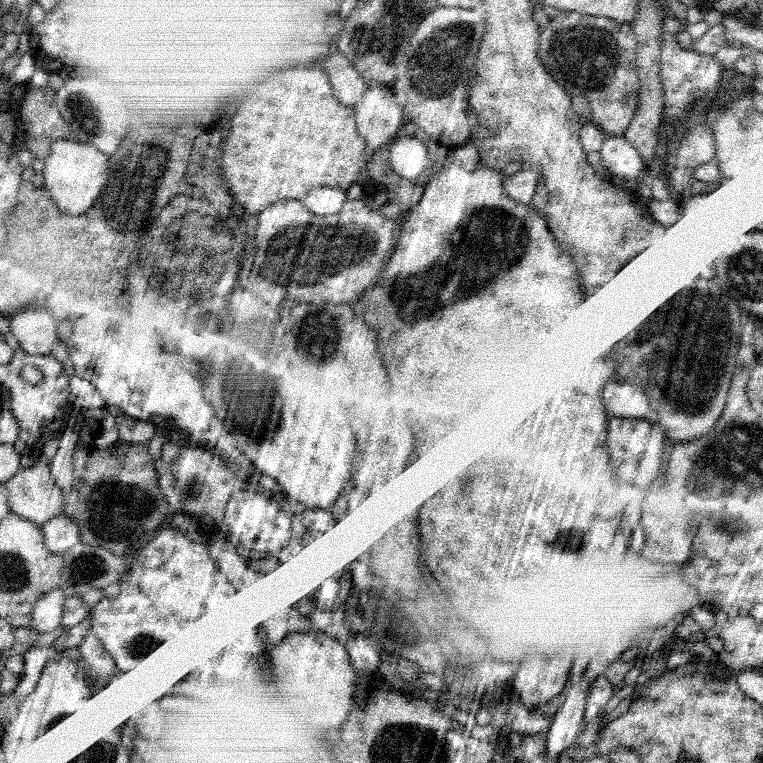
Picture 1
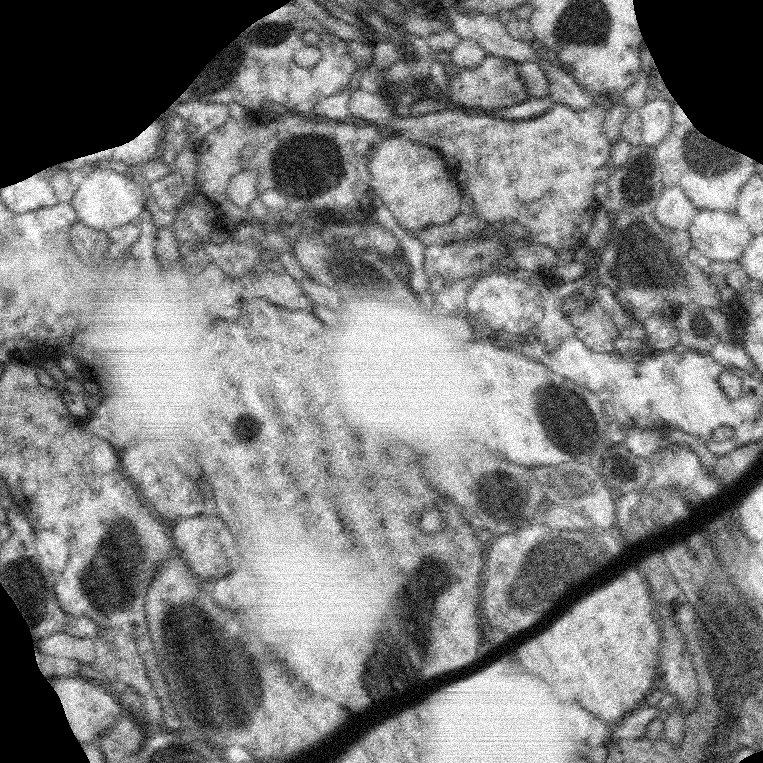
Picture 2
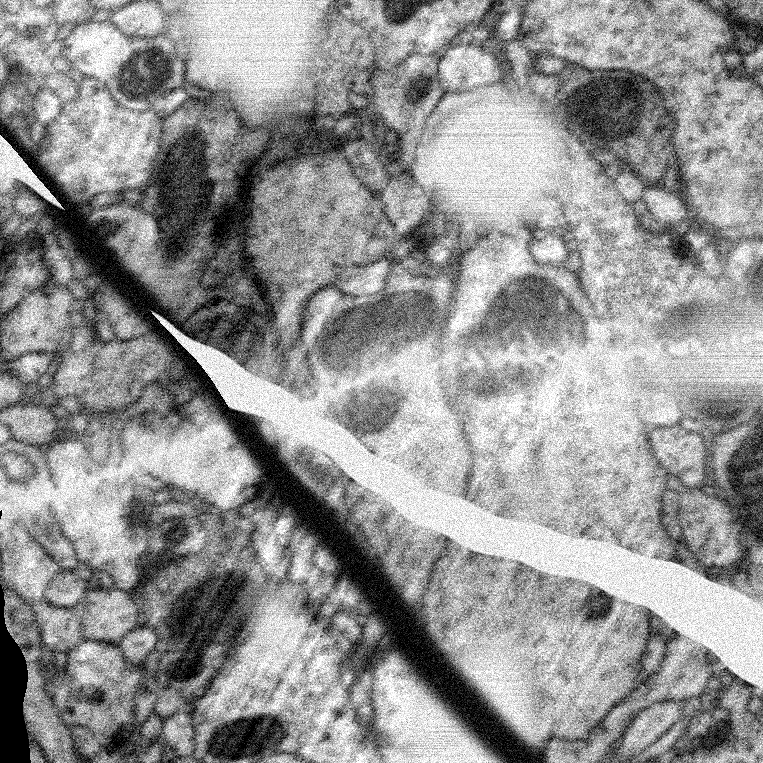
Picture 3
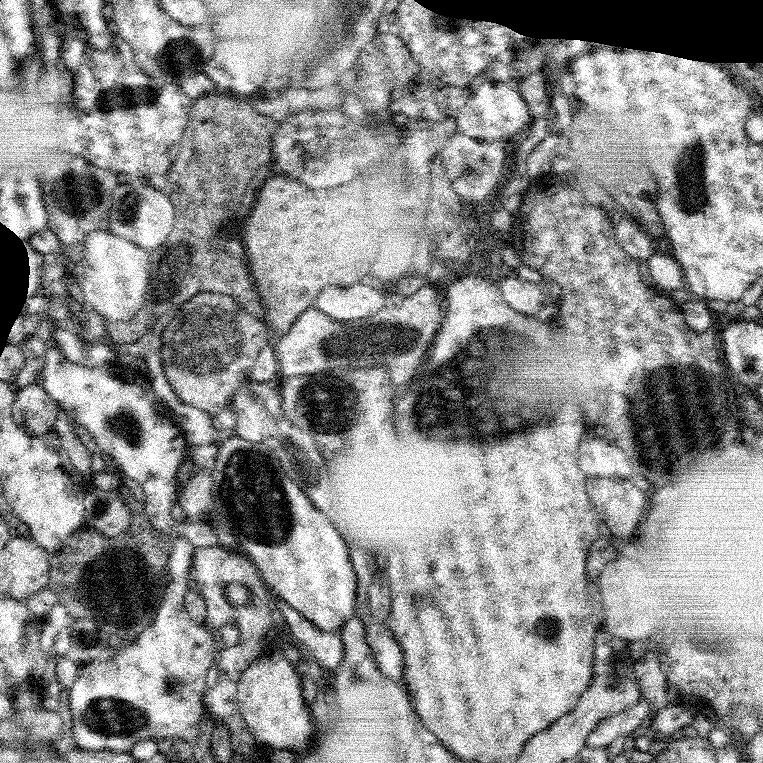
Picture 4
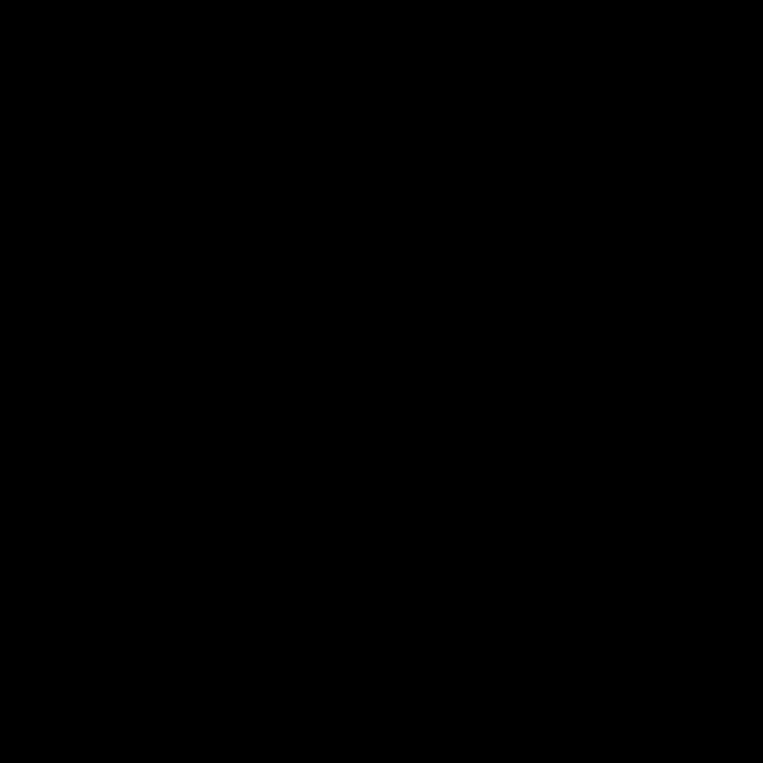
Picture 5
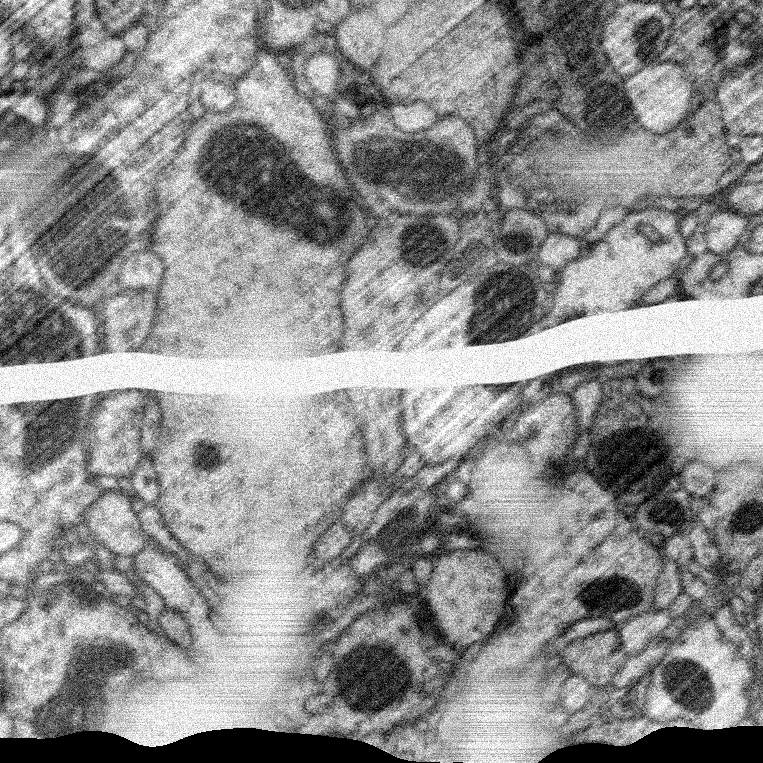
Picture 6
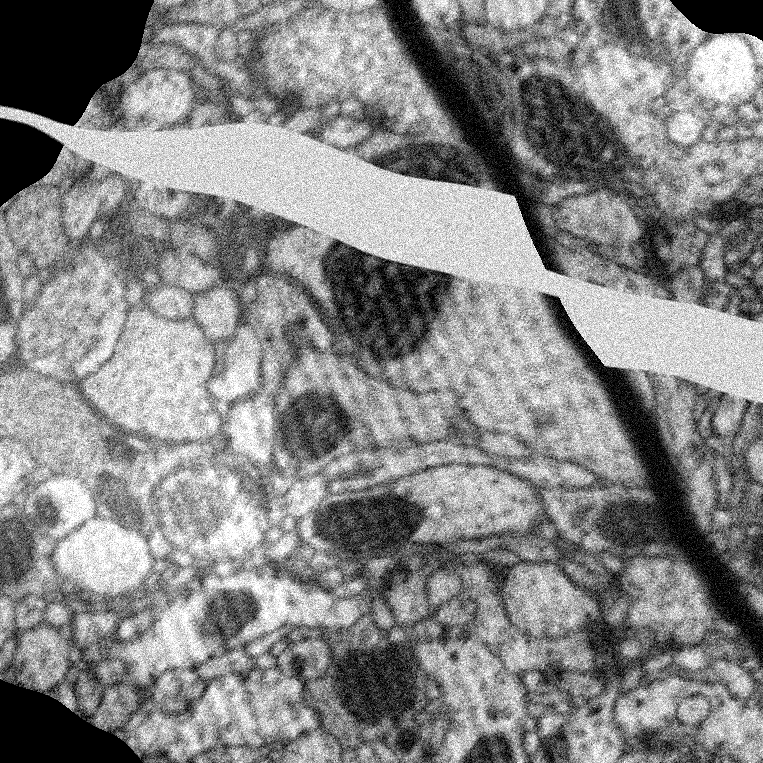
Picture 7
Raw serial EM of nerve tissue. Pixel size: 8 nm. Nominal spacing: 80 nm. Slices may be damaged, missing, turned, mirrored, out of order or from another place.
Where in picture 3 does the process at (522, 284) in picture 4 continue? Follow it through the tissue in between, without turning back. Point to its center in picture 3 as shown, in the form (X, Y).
(552, 251)

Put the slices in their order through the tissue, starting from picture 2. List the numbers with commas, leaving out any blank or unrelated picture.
2, 1, 6, 3, 4, 7

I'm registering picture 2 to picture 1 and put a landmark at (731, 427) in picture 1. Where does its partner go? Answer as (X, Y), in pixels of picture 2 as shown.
(136, 611)

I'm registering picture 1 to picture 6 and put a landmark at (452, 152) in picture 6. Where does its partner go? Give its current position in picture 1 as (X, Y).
(285, 238)

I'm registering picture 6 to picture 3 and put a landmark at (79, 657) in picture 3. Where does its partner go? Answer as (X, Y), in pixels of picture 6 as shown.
(755, 482)

